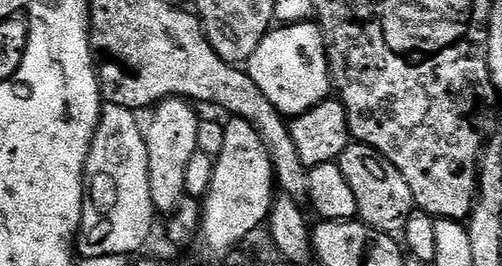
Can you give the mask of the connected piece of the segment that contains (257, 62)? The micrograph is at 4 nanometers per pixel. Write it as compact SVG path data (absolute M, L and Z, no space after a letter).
M312 20L271 29L262 42L258 42L258 50L250 54L246 65L248 76L254 78L258 90L262 90L270 104L285 118L301 116L329 99L334 85L328 70L324 32L319 23Z

